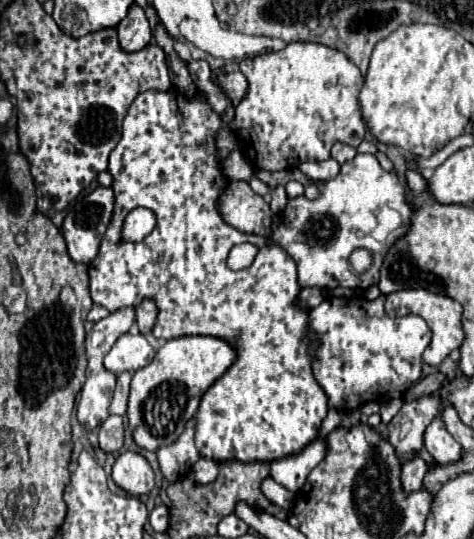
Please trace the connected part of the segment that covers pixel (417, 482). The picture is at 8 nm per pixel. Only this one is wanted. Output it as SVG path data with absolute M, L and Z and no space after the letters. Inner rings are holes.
M421 457L403 463L403 467L401 467L401 485L403 485L403 491L407 491L407 493L419 491L423 487L423 477L425 477L427 469L429 467L427 467L427 463Z

